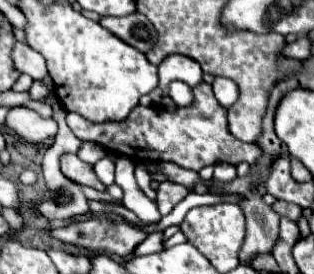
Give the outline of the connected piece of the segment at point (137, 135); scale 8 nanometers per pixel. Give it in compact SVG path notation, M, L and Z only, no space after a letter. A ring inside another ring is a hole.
M201 83L193 89L195 103L191 107L181 107L173 113L165 111L161 105L143 107L137 105L123 121L103 121L93 123L79 113L67 113L67 125L81 141L93 141L109 151L123 153L131 161L171 161L183 169L199 171L205 165L231 163L237 165L247 161L257 163L263 157L263 149L257 143L243 143L235 139L227 129L227 109L220 105L213 95L209 83ZM203 101L203 109L201 109Z

